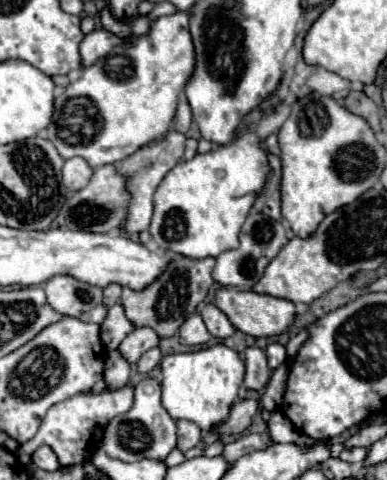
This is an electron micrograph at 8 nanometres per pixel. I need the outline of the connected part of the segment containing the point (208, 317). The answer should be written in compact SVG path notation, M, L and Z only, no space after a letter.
M206 304L200 312L198 312L208 328L208 332L216 338L228 338L236 332L236 328L232 326L232 322L228 320L228 316L214 304Z

